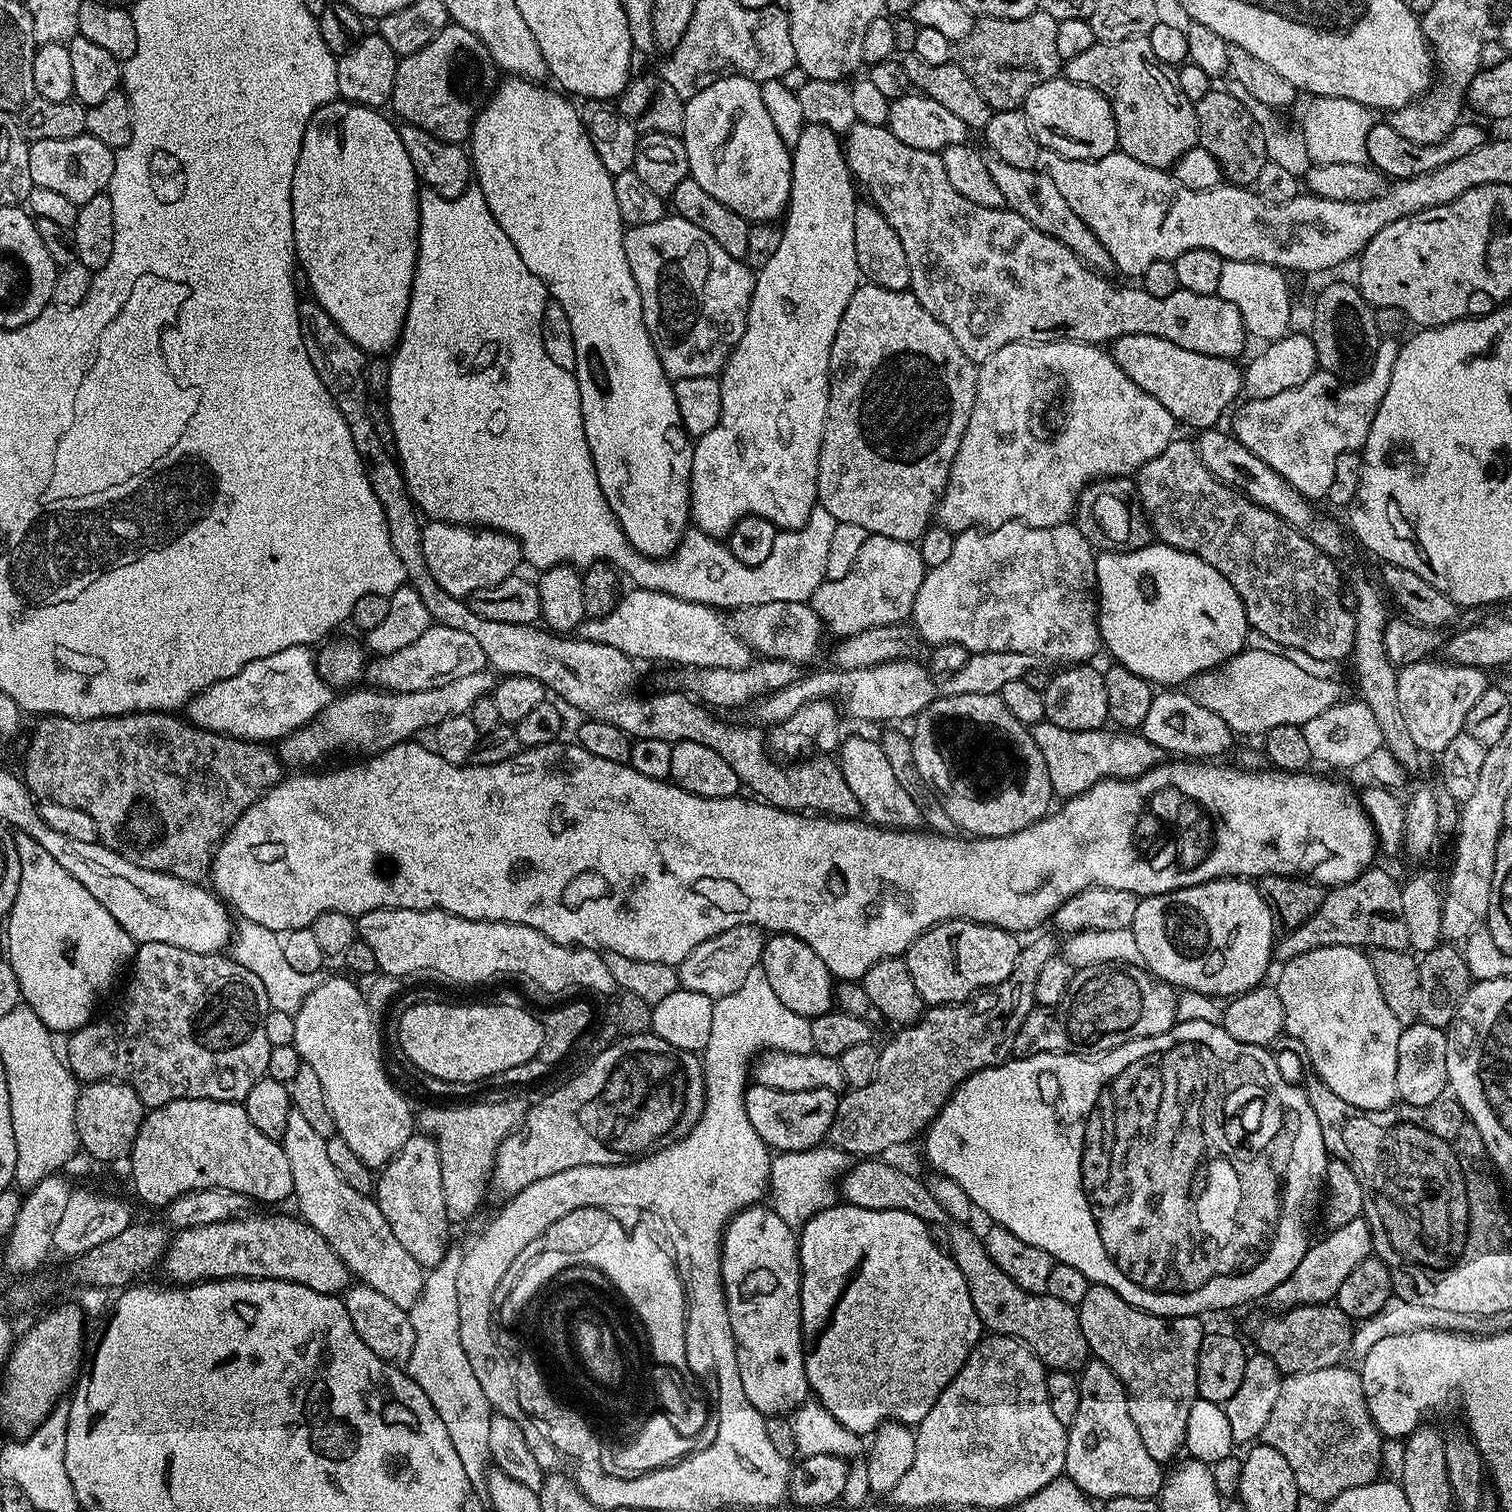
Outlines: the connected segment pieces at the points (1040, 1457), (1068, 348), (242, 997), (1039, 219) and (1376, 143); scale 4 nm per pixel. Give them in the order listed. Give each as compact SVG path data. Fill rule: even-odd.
M988 1334L976 1345L976 1349L968 1355L962 1370L942 1390L938 1396L938 1402L930 1406L930 1414L922 1418L922 1422L915 1425L916 1449L914 1450L914 1466L902 1474L902 1482L890 1494L891 1499L896 1499L904 1508L948 1508L954 1510L958 1506L978 1506L981 1510L988 1508L1011 1509L1013 1504L1020 1504L1023 1500L1030 1499L1035 1492L1044 1488L1050 1482L1059 1479L1065 1475L1064 1463L1066 1462L1066 1446L1068 1445L1068 1430L1065 1424L1058 1422L1058 1417L1050 1410L1050 1402L1046 1398L1046 1378L1048 1372L1044 1363L1035 1354L1027 1344L1023 1344L1014 1336L998 1336Z
M1052 340L1049 344L1023 344L1014 342L1002 346L994 354L990 354L979 365L976 373L976 397L974 410L970 410L970 422L966 426L966 434L962 434L962 442L958 446L958 454L950 466L948 484L938 505L938 520L953 534L959 534L968 528L987 530L1000 524L1019 522L1029 524L1032 528L1053 528L1059 524L1069 523L1070 517L1076 511L1076 500L1082 494L1084 487L1094 480L1102 480L1109 476L1127 476L1139 472L1140 467L1150 458L1158 458L1166 446L1177 435L1178 421L1172 417L1170 410L1158 402L1158 398L1150 398L1146 390L1134 386L1126 374L1114 362L1111 351L1094 344L1083 344L1080 340Z
M166 942L140 944L135 949L134 963L131 968L132 977L128 980L128 989L124 992L124 1001L109 1016L104 1016L101 1020L93 1018L89 1020L86 1026L82 1026L77 1032L73 1032L67 1037L68 1056L66 1052L66 1063L72 1071L72 1075L80 1082L107 1079L121 1080L136 1091L138 1098L148 1110L160 1108L163 1104L169 1104L171 1100L183 1100L189 1095L189 1092L194 1098L242 1102L246 1098L246 1094L250 1094L250 1086L254 1086L254 1082L261 1080L267 1073L270 1062L272 1044L266 1042L266 1026L264 1025L264 1015L270 1010L270 1005L266 990L262 986L262 978L258 978L258 974L254 974L249 968L232 959L231 955L191 953L188 950L170 946Z
M997 156L987 157L988 169L994 178L994 183L998 190L1002 190L1002 198L1005 205L1012 211L1022 214L1030 226L1038 226L1042 234L1050 234L1050 238L1060 240L1066 245L1084 264L1089 268L1104 274L1113 267L1110 254L1102 242L1092 233L1090 228L1070 210L1066 203L1066 198L1062 198L1062 193L1058 186L1054 186L1054 178L1050 178L1043 170L1018 170L1018 166L1010 166L1010 162L1002 162Z
M1386 122L1373 123L1370 134L1366 134L1367 163L1383 172L1385 177L1396 180L1409 180L1418 174L1426 174L1446 166L1446 162L1455 162L1458 158L1466 158L1470 150L1478 150L1486 142L1486 135L1476 124L1461 122L1452 129L1445 140L1437 144L1415 144L1410 138L1402 138L1398 130L1394 130Z

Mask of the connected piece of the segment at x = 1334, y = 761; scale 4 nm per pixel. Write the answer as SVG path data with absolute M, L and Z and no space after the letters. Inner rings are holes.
M1359 699L1350 700L1330 706L1330 710L1322 710L1318 718L1310 718L1310 722L1302 725L1313 761L1320 763L1321 760L1332 768L1356 768L1359 764L1361 767L1367 765L1374 750L1383 745L1382 731L1370 712L1370 706Z

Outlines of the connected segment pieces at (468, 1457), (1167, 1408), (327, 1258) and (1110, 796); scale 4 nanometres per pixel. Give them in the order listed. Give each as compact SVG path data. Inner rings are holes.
M451 1243L442 1262L429 1269L425 1275L422 1294L408 1309L410 1324L415 1331L414 1348L406 1365L412 1381L421 1386L423 1393L438 1410L438 1416L446 1425L450 1442L465 1467L466 1476L480 1497L488 1493L487 1473L490 1462L488 1452L489 1422L494 1409L482 1391L478 1378L471 1369L466 1350L462 1348L458 1333L457 1277L465 1258L466 1246Z
M1092 1284L1086 1290L1086 1298L1082 1298L1078 1311L1089 1353L1110 1366L1110 1370L1114 1370L1122 1382L1124 1392L1128 1395L1130 1418L1134 1418L1134 1426L1138 1426L1138 1434L1142 1434L1142 1443L1150 1453L1150 1458L1154 1458L1161 1466L1167 1465L1167 1460L1175 1461L1184 1448L1190 1406L1194 1406L1198 1398L1198 1350L1206 1335L1206 1328L1200 1325L1201 1317L1156 1316L1152 1312L1143 1312L1101 1284Z
M239 1216L237 1220L214 1222L210 1226L179 1229L171 1237L162 1257L162 1267L177 1285L199 1284L205 1280L247 1278L285 1280L310 1286L310 1290L340 1294L349 1287L348 1267L303 1218L292 1216Z
M405 742L403 744L395 744L389 748L377 751L376 756L372 756L369 760L364 760L361 764L348 764L345 768L336 768L333 772L316 772L320 770L308 770L303 774L292 774L292 777L281 779L279 784L275 784L268 793L262 798L258 798L251 804L251 806L243 812L238 818L238 822L234 822L234 826L228 831L223 840L220 841L219 846L212 857L212 867L210 869L211 887L214 889L216 896L224 902L224 904L231 906L234 909L237 917L254 922L258 926L266 926L272 932L283 934L286 932L293 932L299 928L306 928L312 925L314 918L318 918L318 914L323 912L341 912L353 918L366 914L370 910L378 910L379 908L405 908L406 910L426 910L427 908L440 908L444 912L449 912L455 916L462 918L470 918L471 920L501 920L502 922L510 922L511 924L521 924L522 926L530 926L534 930L538 930L542 934L546 934L546 938L550 938L556 944L566 944L578 948L595 948L601 953L613 952L614 954L626 954L626 958L638 958L638 962L662 962L663 964L670 964L678 966L690 954L690 950L694 950L694 946L702 946L702 942L706 942L710 938L714 938L718 934L722 934L726 930L730 930L734 926L742 926L743 924L754 924L757 928L763 930L768 934L779 934L781 932L788 932L794 938L798 938L802 942L806 942L806 946L810 946L810 950L814 950L818 954L818 958L822 958L822 962L826 962L826 966L832 972L833 977L837 981L854 980L859 981L868 971L870 966L874 966L880 960L885 958L900 958L908 951L909 946L912 945L919 936L926 930L930 930L935 924L944 924L947 920L973 920L976 924L992 924L995 928L1004 928L1006 931L1013 934L1021 934L1020 932L1028 932L1031 928L1036 928L1044 919L1055 917L1058 906L1062 906L1062 902L1066 902L1066 898L1070 898L1075 892L1081 892L1087 888L1109 888L1110 890L1126 890L1132 892L1135 896L1141 898L1146 896L1157 896L1158 894L1166 894L1174 890L1182 890L1190 886L1198 886L1205 884L1211 880L1222 880L1225 878L1259 878L1261 876L1298 876L1301 878L1308 878L1314 874L1316 883L1325 886L1335 886L1337 884L1345 884L1351 880L1356 880L1360 875L1369 868L1373 867L1375 856L1378 856L1378 841L1376 838L1376 827L1372 824L1372 819L1368 817L1365 812L1361 797L1358 792L1355 792L1348 784L1343 784L1340 780L1327 780L1324 776L1311 776L1311 771L1305 770L1303 772L1282 772L1279 770L1267 770L1268 772L1260 772L1261 770L1241 770L1236 768L1223 768L1220 762L1193 762L1188 758L1176 758L1173 764L1169 762L1161 762L1155 764L1149 772L1144 772L1134 780L1103 780L1094 786L1090 786L1090 790L1086 790L1078 796L1067 797L1063 801L1064 804L1060 809L1049 811L1044 819L1034 822L1026 830L1020 830L1018 834L1010 834L1009 836L982 836L979 838L961 838L956 834L937 834L932 830L897 830L895 828L879 827L871 822L863 822L859 819L853 818L851 820L842 820L834 816L825 816L823 814L801 814L798 812L789 812L787 808L776 808L770 803L761 802L756 798L748 798L752 800L743 800L743 795L737 794L734 796L727 796L725 800L722 798L702 798L690 794L686 790L682 790L678 785L669 782L668 780L655 780L654 778L646 778L646 774L638 774L638 770L634 770L631 764L619 764L618 762L606 762L606 758L598 758L598 754L590 754L590 750L586 750L582 745L569 742L547 744L546 746L538 746L537 748L526 748L520 751L517 756L510 758L506 762L498 762L497 764L472 764L471 766L461 766L459 764L451 764L446 762L446 758L442 758L431 747L428 748L424 744L416 744L417 742Z

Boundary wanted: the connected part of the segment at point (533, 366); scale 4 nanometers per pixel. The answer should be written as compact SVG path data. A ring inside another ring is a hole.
M469 186L465 192L458 194L458 198L442 198L437 192L431 190L420 192L420 235L416 250L416 269L412 279L412 297L408 303L408 313L404 319L400 342L396 345L390 360L390 382L388 383L389 418L393 424L396 439L394 455L417 509L429 521L445 520L448 524L479 526L512 536L513 539L520 541L523 559L527 563L529 560L536 570L557 566L571 566L577 570L583 570L590 562L603 562L612 565L627 579L629 576L633 580L631 583L637 588L665 592L674 598L682 598L695 604L708 604L717 610L735 610L766 602L811 601L814 590L818 590L818 586L826 579L826 557L830 554L830 537L834 534L837 525L836 519L826 514L826 510L819 506L813 508L810 518L801 528L777 531L770 558L766 558L762 566L753 568L738 562L738 558L734 558L727 543L721 542L717 537L707 536L695 526L689 527L671 556L663 558L641 556L630 546L622 526L616 520L616 515L612 513L602 494L602 486L598 486L598 474L594 470L590 446L586 442L586 430L582 422L582 398L575 375L570 370L562 370L562 366L557 366L546 355L546 346L542 346L542 314L549 302L547 286L534 274L530 274L530 270L526 270L526 262L522 262L514 242L510 242L510 238L506 238L506 230L502 230L502 226L494 222L494 214L490 214L490 206L486 206L486 198L480 187Z

